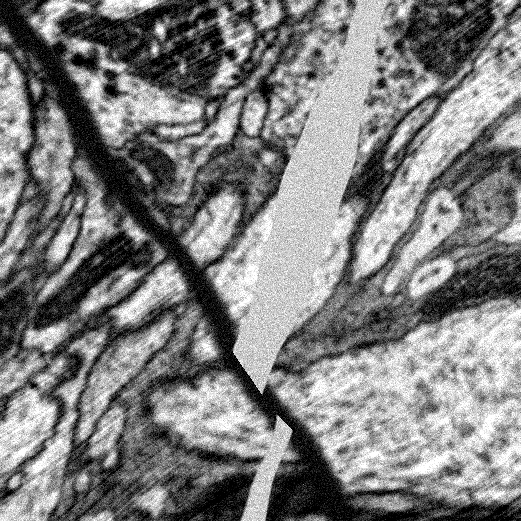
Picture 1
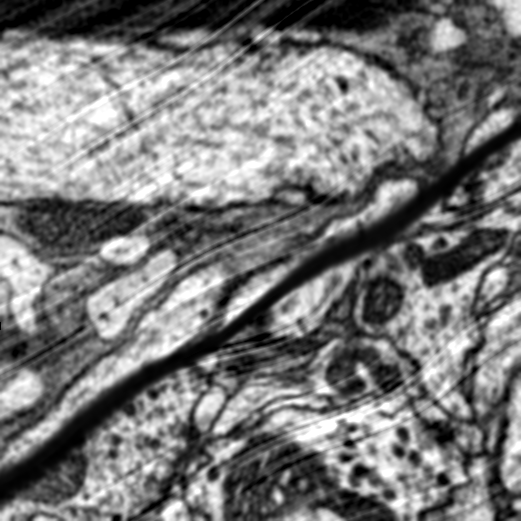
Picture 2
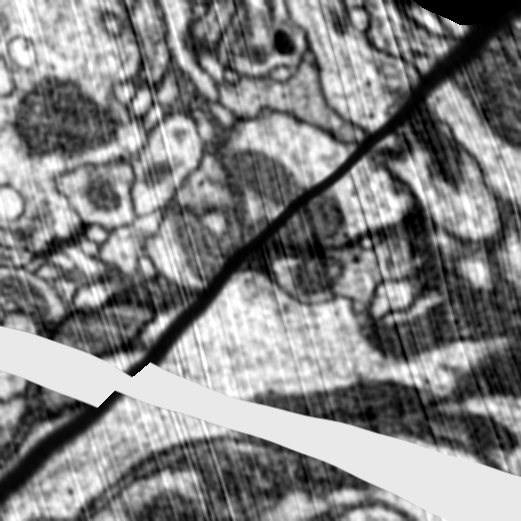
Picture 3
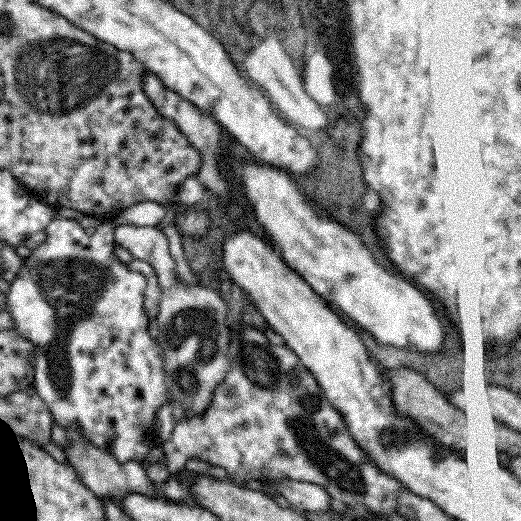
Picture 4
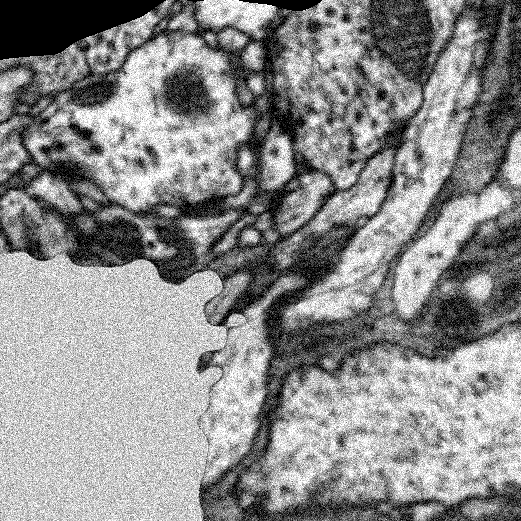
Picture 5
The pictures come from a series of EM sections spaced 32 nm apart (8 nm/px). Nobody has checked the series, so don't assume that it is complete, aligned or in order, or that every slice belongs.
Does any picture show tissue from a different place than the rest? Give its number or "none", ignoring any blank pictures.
3

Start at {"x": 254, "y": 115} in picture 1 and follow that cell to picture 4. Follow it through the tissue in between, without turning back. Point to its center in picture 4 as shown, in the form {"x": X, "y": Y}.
{"x": 146, "y": 215}

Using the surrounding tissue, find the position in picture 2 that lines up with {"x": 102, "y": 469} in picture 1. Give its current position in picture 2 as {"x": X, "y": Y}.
{"x": 510, "y": 86}

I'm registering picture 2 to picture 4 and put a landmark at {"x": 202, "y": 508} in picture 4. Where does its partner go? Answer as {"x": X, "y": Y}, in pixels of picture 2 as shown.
{"x": 509, "y": 386}

